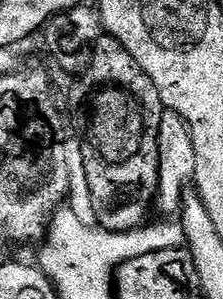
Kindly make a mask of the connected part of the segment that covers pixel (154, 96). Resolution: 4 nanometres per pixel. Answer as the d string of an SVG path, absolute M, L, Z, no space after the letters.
M102 33L99 34L100 37L94 43L94 52L90 55L90 64L86 67L86 72L83 73L82 76L78 79L78 84L74 87L74 96L70 99L70 113L68 111L69 118L74 118L74 127L78 130L78 135L82 138L82 147L80 147L80 153L84 157L84 173L88 177L88 189L92 193L92 209L96 213L96 224L99 228L102 228L105 231L128 231L128 230L136 230L138 227L143 226L147 222L148 217L146 214L149 213L150 207L152 211L152 204L155 202L156 196L158 194L158 174L160 173L160 153L158 152L158 134L160 133L160 121L162 120L163 113L163 105L162 98L160 97L160 93L156 89L156 85L152 85L152 77L148 77L148 73L144 73L144 69L140 69L140 65L136 62L136 60L132 57L132 53L128 53L128 49L124 49L124 45L120 45L120 41L116 41L108 34Z

